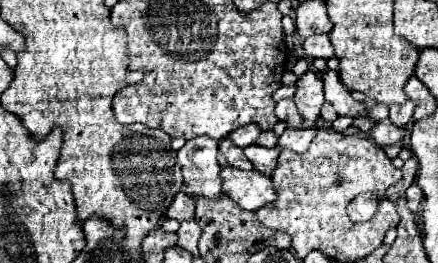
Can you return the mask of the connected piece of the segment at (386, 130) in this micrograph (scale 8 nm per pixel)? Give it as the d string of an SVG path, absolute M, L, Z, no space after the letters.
M384 119L370 131L370 137L382 147L384 145L394 145L398 139L406 137L406 129L404 127L396 127L394 123L390 123L390 119Z

